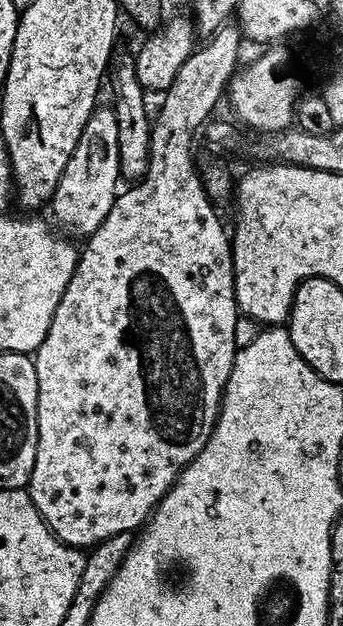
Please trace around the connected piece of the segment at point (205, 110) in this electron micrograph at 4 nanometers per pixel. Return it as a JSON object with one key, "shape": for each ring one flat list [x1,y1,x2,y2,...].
{"shape":[[229,22,218,29,213,36,207,37,206,42,192,51,186,62,182,62,182,70,174,74,174,82,163,93,164,101,160,104,160,113,157,116,155,113,151,121,148,164,151,175,147,177,146,182,128,186,128,189,125,187,117,195,114,206,110,206,106,222,98,226,94,235,87,237,85,244,88,245,79,253,76,269,58,302,52,325,49,326,46,338,34,353,38,374,36,407,38,450,26,491,36,509,40,511,40,517,48,523,48,529,69,548,84,550,89,546,101,544,111,536,132,534,136,527,137,531,157,511,158,505,169,495,173,484,176,483,177,476,203,450,206,442,212,437,213,430,216,429,216,419,220,417,220,406,224,399,224,387,232,373,238,351,236,275,232,273,232,241,229,233,226,228,224,232,224,224,216,213,217,205,208,199,201,173,197,169,196,172,192,169,192,132,199,133,204,125,209,123,213,115,212,107,219,100,225,99,228,83,236,75,238,65,241,63,240,44,242,45,242,33,235,23]]}

